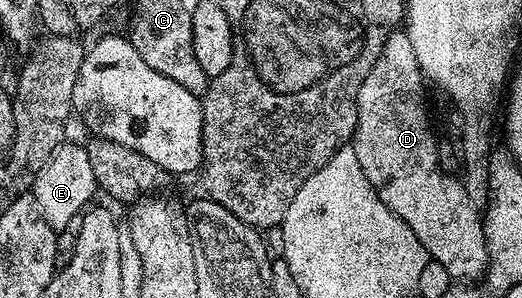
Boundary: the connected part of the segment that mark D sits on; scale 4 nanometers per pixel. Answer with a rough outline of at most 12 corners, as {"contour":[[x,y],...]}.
{"contour":[[407,32],[358,82],[350,142],[453,282],[488,272],[482,209],[439,169]]}

